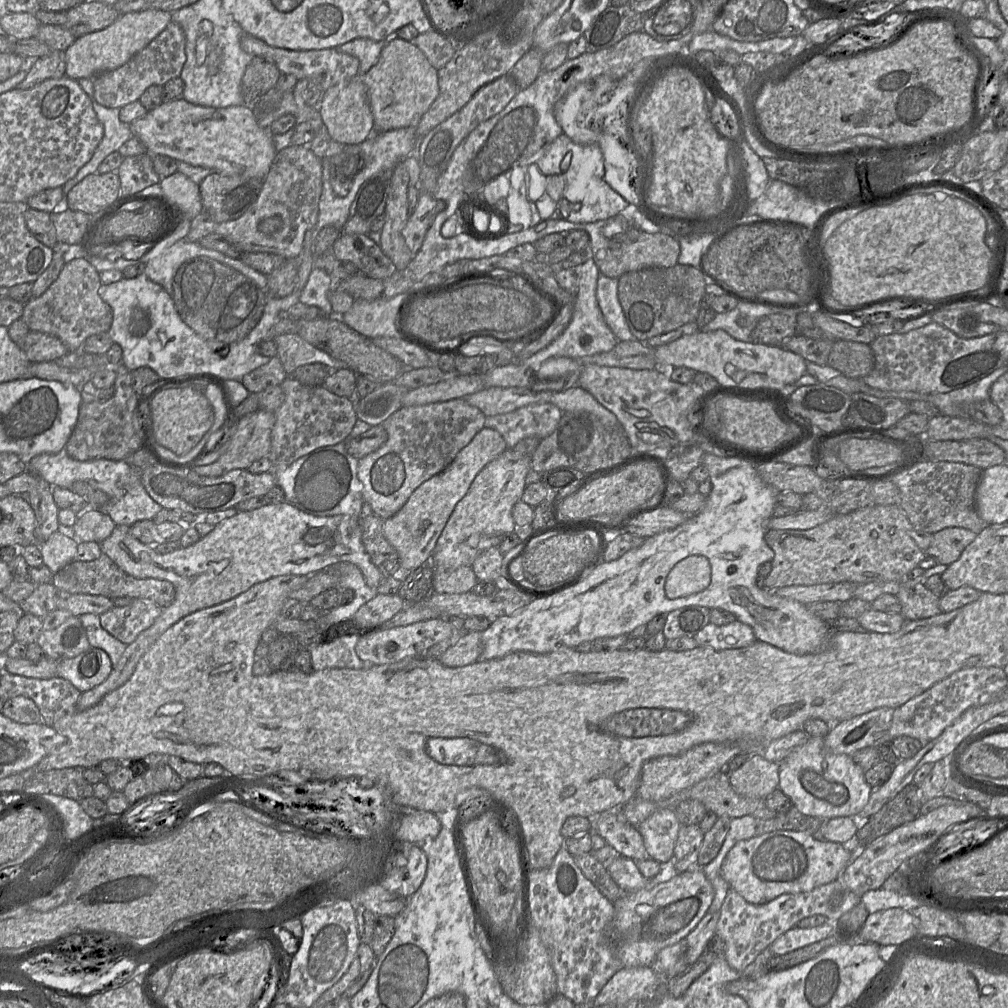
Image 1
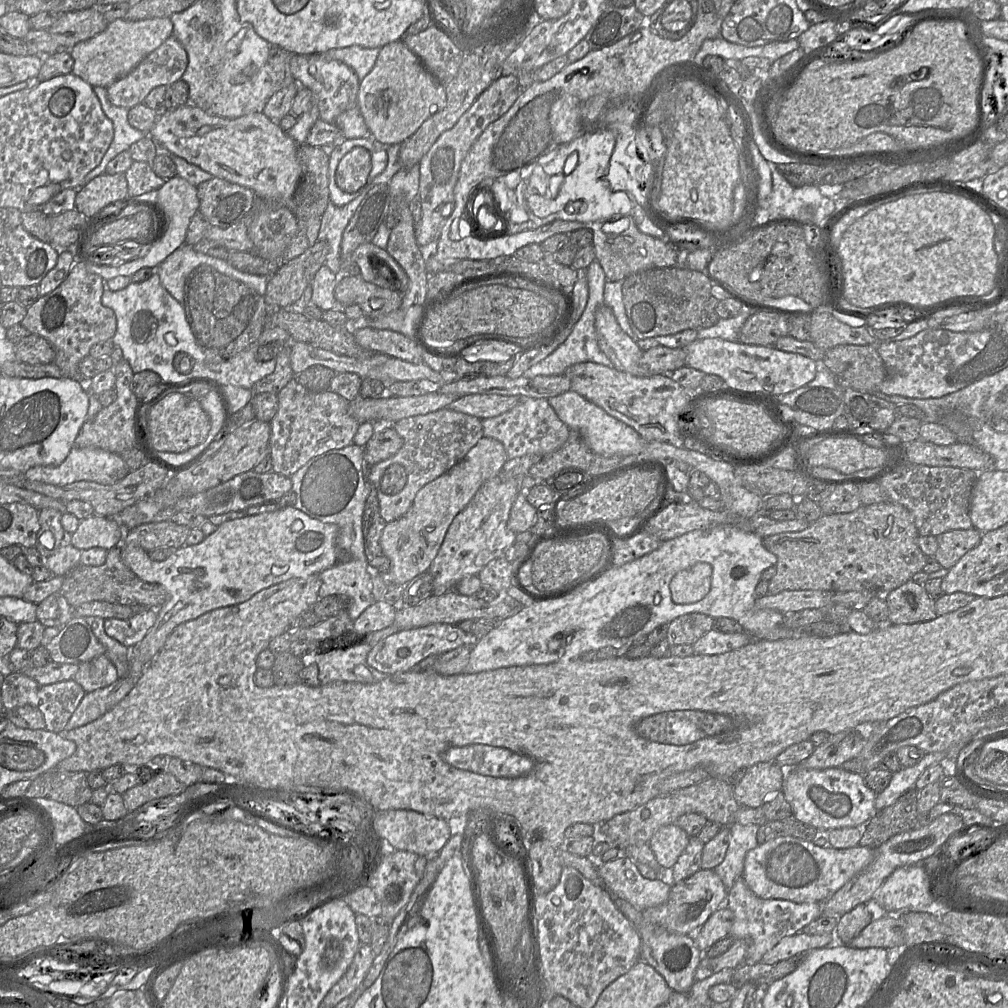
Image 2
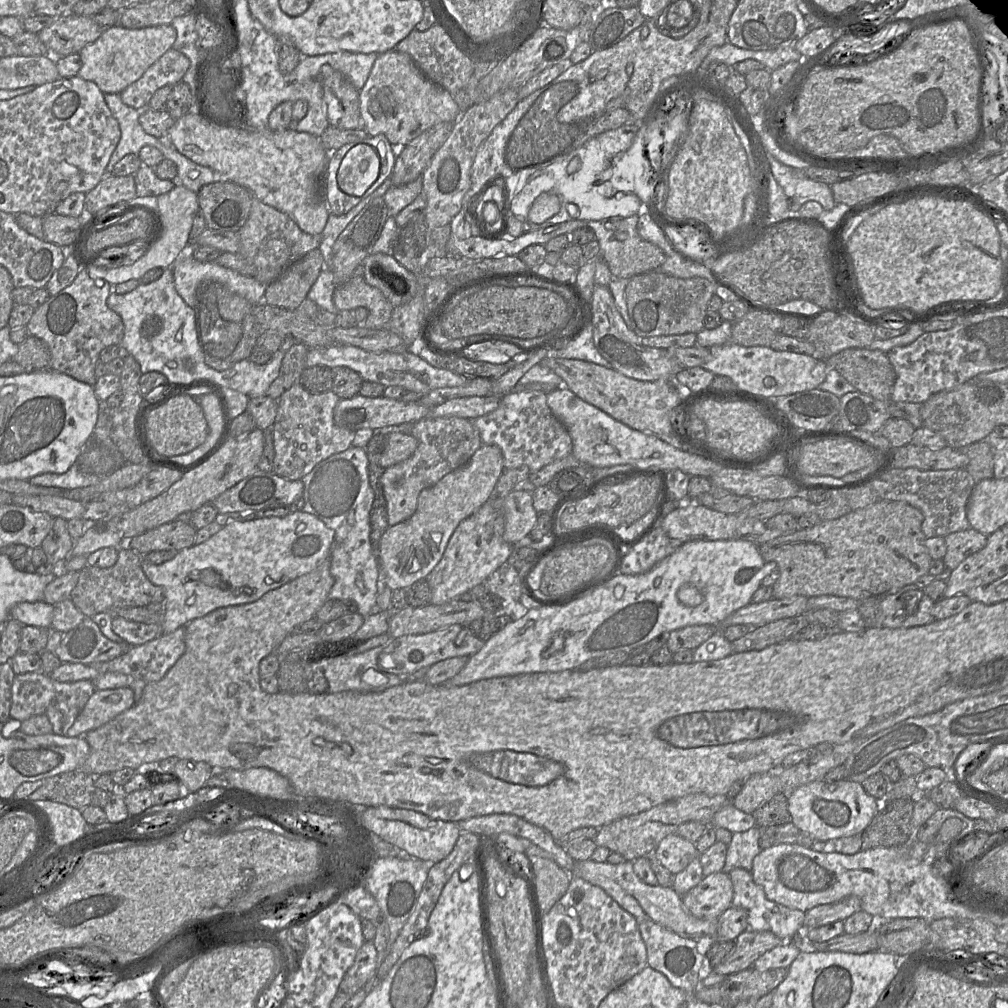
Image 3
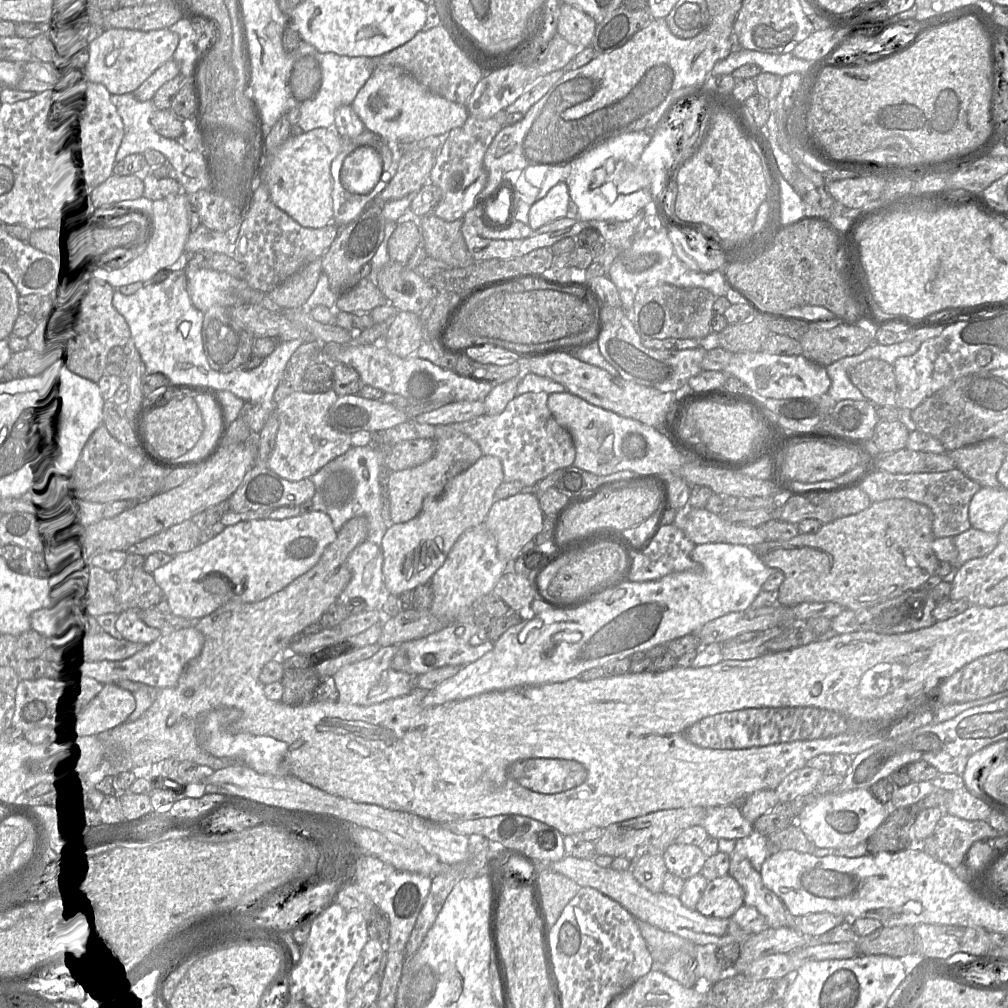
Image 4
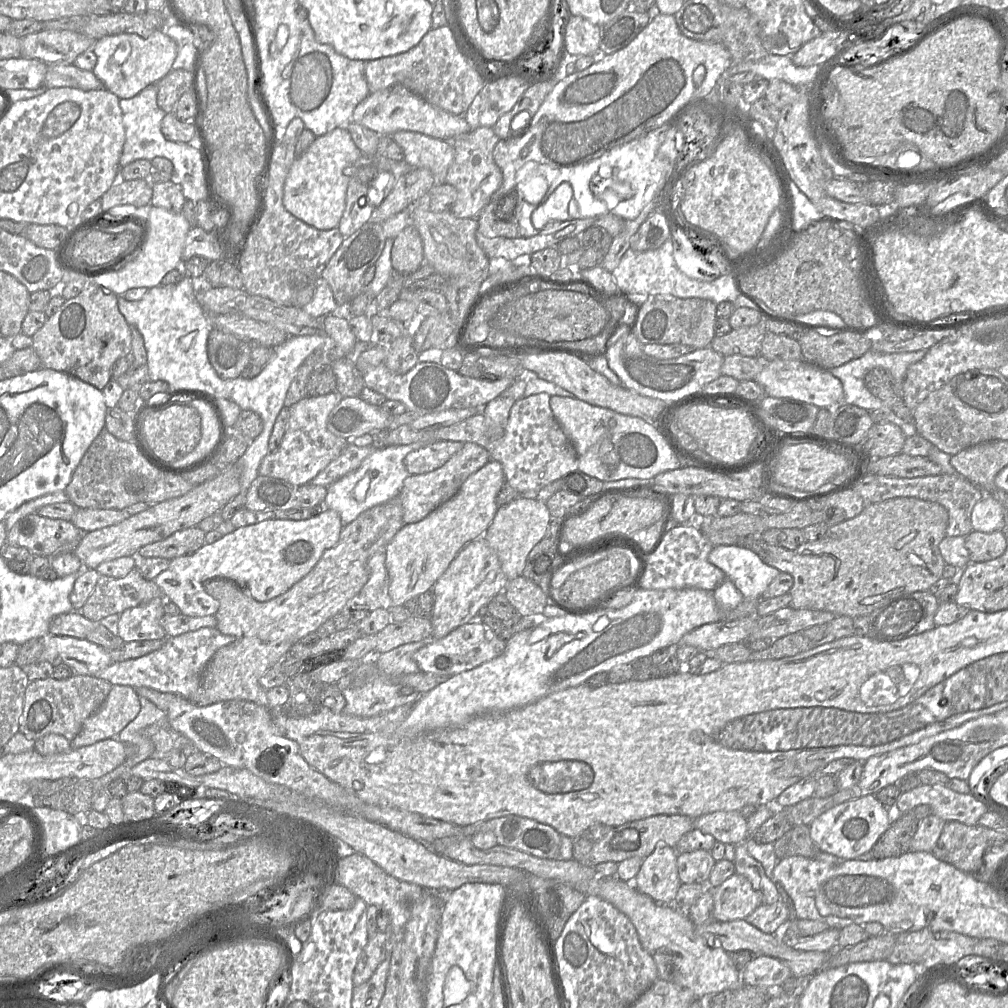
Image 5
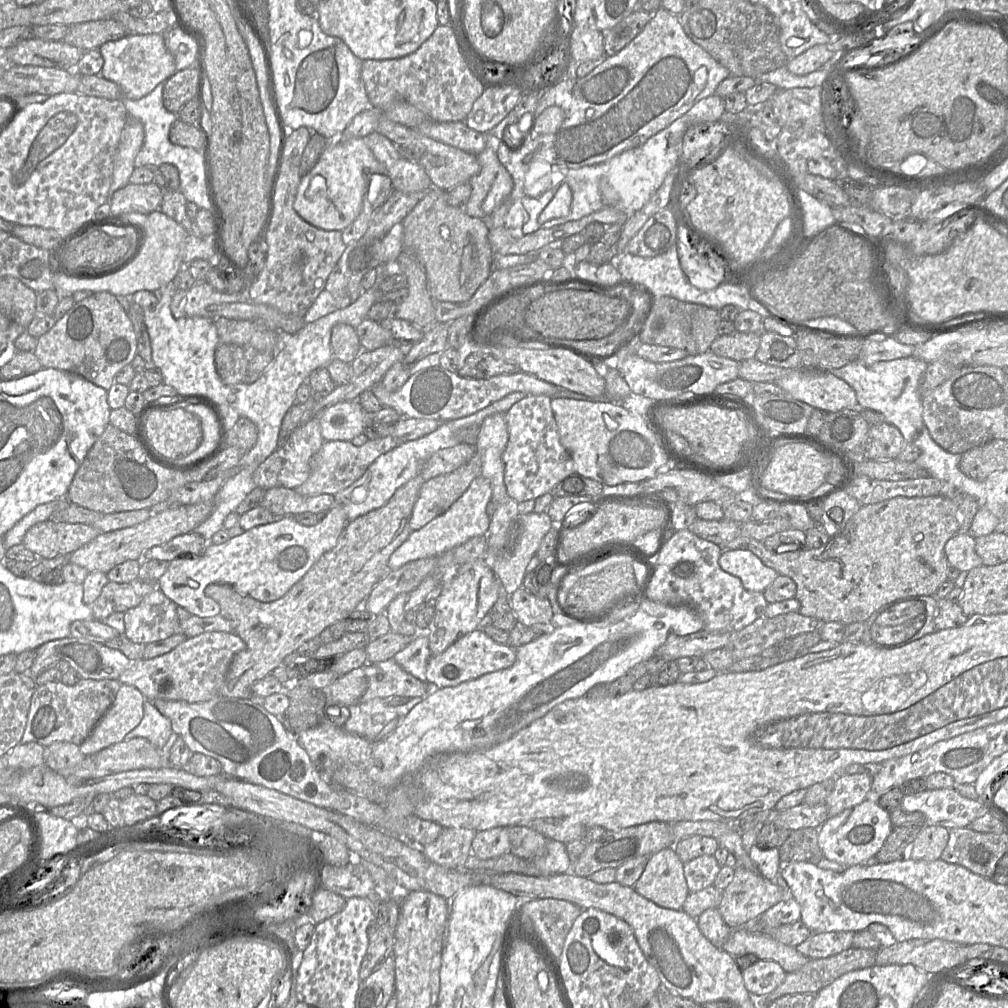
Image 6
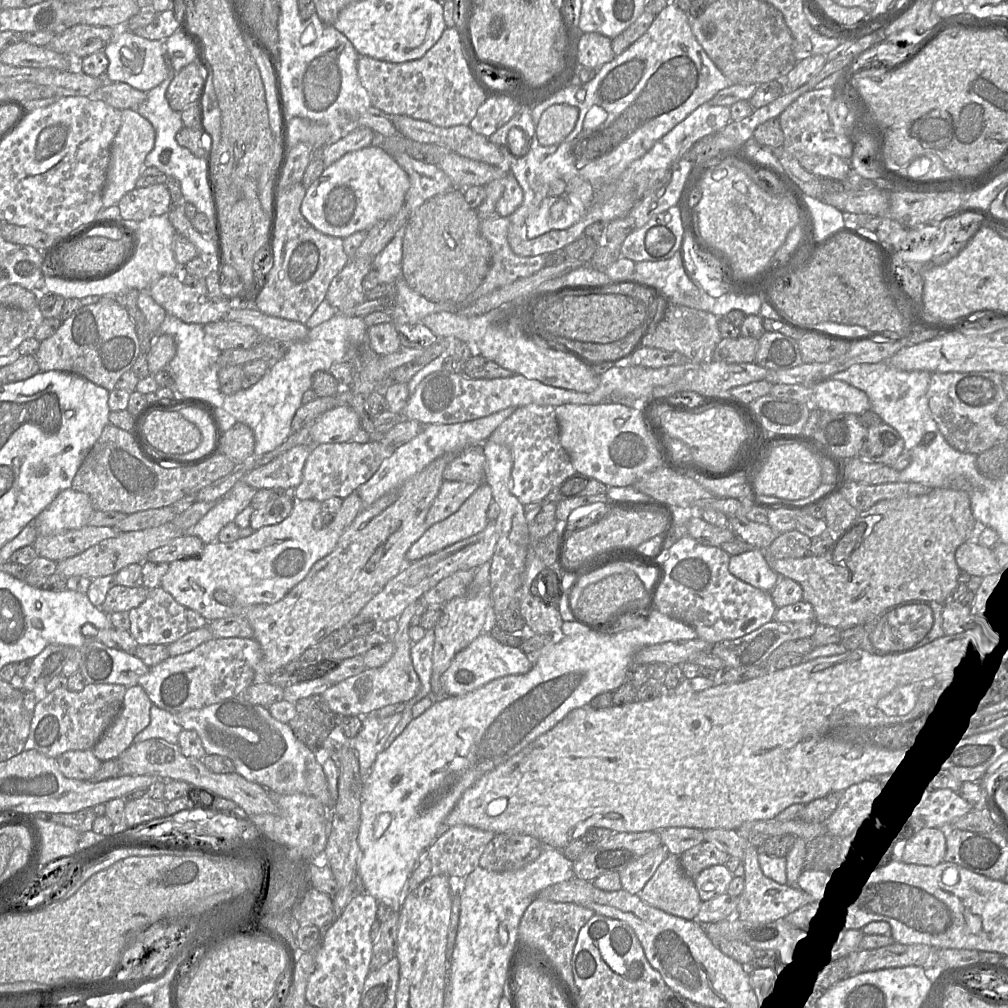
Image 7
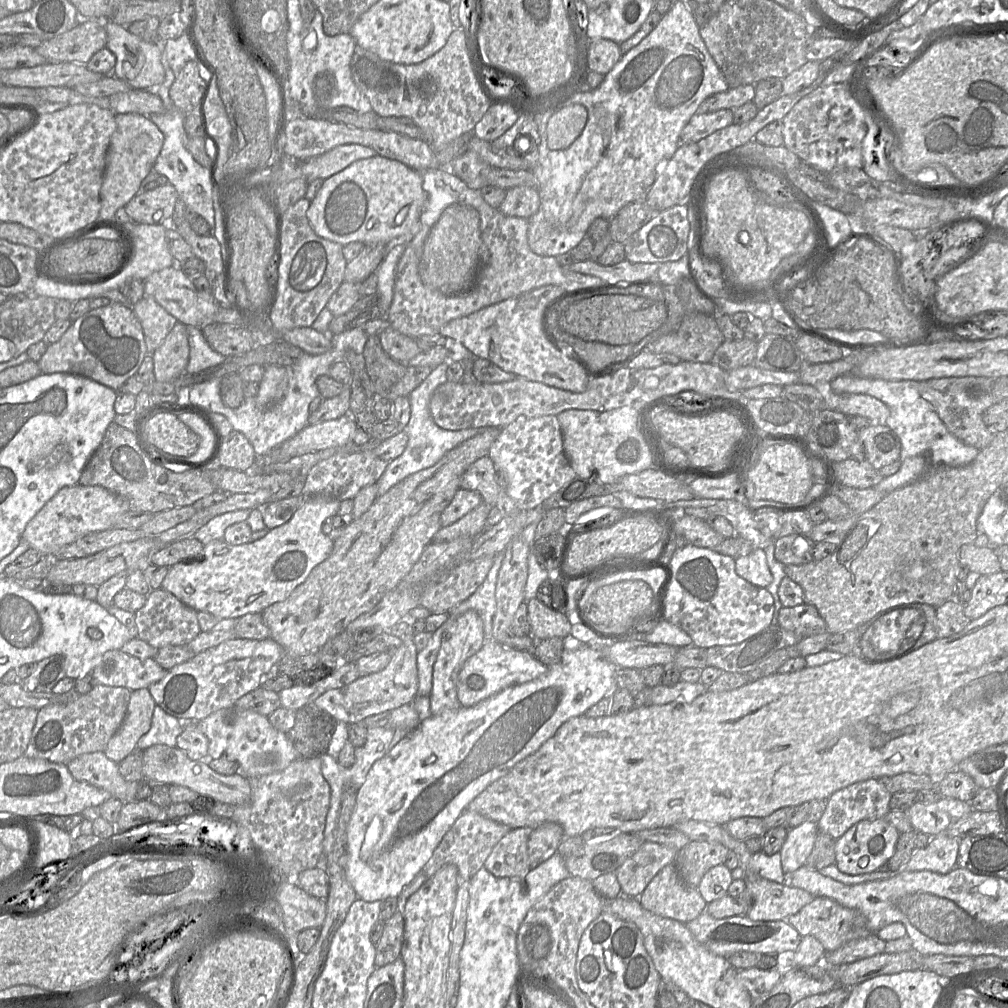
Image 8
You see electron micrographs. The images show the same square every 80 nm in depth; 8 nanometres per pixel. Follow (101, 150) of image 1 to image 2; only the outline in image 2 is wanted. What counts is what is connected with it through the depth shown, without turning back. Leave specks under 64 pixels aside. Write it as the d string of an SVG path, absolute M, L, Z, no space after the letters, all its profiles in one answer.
M95 86L93 90L101 103L103 112L113 123L114 138L101 163L85 177L85 184L93 178L105 174L106 167L112 159L121 152L128 151L131 145L137 141L147 137L145 133L130 125L128 121L129 109L111 104L106 88Z

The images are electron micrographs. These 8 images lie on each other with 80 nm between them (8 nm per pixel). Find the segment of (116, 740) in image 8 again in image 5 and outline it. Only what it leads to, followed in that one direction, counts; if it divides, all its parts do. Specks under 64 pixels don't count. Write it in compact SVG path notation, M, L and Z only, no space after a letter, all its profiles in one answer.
M112 685L104 703L85 720L79 733L70 741L72 749L105 739L118 739L118 734L136 718L140 708L140 696L135 688Z

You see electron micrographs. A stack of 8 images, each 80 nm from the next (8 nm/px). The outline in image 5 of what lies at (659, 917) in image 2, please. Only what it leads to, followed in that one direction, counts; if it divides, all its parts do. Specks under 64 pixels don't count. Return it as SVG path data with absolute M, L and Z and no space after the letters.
M736 873L712 888L712 896L713 918L721 922L746 920L763 904L761 894L753 888L751 882Z

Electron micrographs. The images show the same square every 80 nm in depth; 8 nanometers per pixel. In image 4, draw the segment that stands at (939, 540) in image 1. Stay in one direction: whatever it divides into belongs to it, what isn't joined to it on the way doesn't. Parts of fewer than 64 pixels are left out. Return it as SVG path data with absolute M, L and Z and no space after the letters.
M974 528L953 537L957 548L957 558L951 563L953 569L960 568L967 561L990 554L998 543L995 533L987 533Z

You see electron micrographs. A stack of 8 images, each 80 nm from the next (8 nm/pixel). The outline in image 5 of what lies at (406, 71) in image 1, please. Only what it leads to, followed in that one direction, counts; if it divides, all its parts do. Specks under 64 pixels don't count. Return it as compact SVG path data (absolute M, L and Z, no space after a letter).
M402 86L370 93L356 106L351 121L380 135L393 135L397 131L413 131L444 141L450 141L455 136L472 130L464 116L455 115L433 106Z

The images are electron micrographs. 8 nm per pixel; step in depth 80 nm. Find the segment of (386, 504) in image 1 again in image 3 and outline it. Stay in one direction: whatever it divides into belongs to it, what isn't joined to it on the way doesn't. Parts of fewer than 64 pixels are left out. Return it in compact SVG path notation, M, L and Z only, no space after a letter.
M459 417L420 419L411 425L410 435L416 438L418 443L413 455L386 468L380 477L387 504L389 526L411 517L417 509L420 492L465 465L482 445L480 434L472 421Z

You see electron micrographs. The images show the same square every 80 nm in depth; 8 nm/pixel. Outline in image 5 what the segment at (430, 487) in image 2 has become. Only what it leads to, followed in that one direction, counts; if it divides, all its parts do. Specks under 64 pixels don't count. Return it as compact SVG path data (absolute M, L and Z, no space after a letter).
M491 459L470 475L451 499L421 521L401 527L385 547L389 606L403 606L418 595L431 592L458 552L486 532L498 508L496 496L505 483L501 463Z

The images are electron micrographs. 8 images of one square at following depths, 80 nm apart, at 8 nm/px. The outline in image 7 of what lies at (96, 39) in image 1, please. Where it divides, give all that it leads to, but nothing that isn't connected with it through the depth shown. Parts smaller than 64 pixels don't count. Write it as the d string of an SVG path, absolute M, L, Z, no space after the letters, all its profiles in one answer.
M124 27L117 30L114 41L103 51L108 58L105 78L109 82L123 82L137 90L148 92L168 77L169 71L163 55L163 41L138 36Z

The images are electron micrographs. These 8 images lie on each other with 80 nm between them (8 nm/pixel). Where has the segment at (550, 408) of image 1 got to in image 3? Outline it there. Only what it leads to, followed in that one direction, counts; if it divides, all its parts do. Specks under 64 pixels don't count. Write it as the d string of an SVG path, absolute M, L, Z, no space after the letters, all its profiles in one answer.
M512 391L501 397L496 410L471 421L480 434L482 445L495 445L501 449L504 469L526 466L536 472L572 454L571 436L552 414L544 391Z

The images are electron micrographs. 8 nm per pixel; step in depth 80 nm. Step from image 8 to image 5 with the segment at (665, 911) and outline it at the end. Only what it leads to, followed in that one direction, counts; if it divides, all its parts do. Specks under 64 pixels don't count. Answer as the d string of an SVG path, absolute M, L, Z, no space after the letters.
M660 846L643 859L633 886L657 903L673 905L682 882L677 866L678 853L673 847Z

